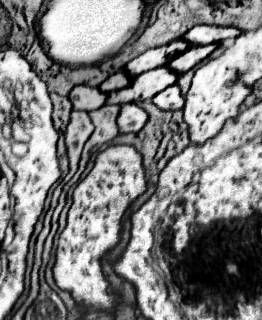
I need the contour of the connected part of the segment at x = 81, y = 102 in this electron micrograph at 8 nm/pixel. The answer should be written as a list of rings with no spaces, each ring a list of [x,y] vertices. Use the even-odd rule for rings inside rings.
[[[76,86],[72,92],[70,92],[70,102],[74,104],[76,110],[86,110],[86,112],[92,112],[92,110],[98,110],[106,104],[106,94],[100,92],[98,88],[92,88],[92,86]]]

